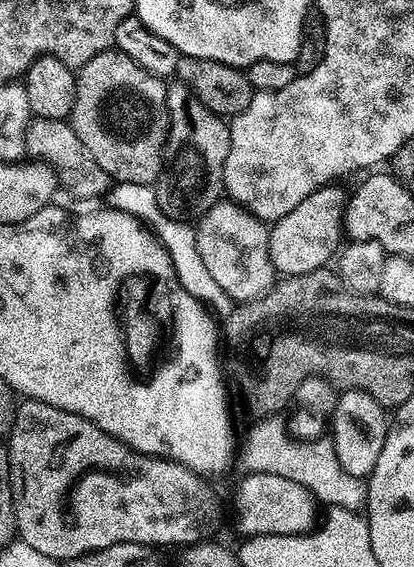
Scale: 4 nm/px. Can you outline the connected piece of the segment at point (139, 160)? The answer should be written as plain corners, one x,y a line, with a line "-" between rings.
116,48
106,49
105,52
95,55
95,59
88,61
83,68
76,70
77,86
75,92
71,95
71,111
69,112
69,120
67,128
70,135
75,139
75,143
79,143
79,147
83,147
83,155
87,155
87,159
91,159
91,163
95,167
99,167
99,171
103,171
103,175
107,175
107,179
111,179
122,190
125,189
149,189
152,190
160,181
162,173
165,171
165,160
169,158
169,144
173,138
173,112
171,111
171,103
169,102
169,90
166,82
160,77
151,75
143,67
139,67
139,63
131,60
126,53
118,53

